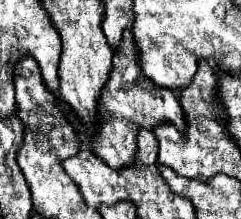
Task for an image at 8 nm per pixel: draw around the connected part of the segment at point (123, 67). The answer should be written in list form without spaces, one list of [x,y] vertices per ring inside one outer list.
[[[124,31],[120,51],[114,53],[112,65],[114,65],[114,69],[112,69],[110,81],[106,83],[106,87],[100,95],[100,101],[98,101],[100,123],[96,125],[96,137],[88,137],[84,133],[80,121],[72,115],[72,111],[66,107],[66,103],[62,103],[62,109],[68,115],[68,119],[72,121],[72,125],[80,131],[80,139],[92,147],[96,157],[100,157],[112,169],[124,169],[124,167],[136,165],[136,135],[140,129],[152,131],[160,123],[174,123],[174,127],[178,127],[178,131],[186,131],[186,119],[184,119],[184,111],[178,103],[178,97],[164,87],[156,87],[152,83],[152,79],[148,79],[140,71],[138,51],[134,45],[132,31]]]

